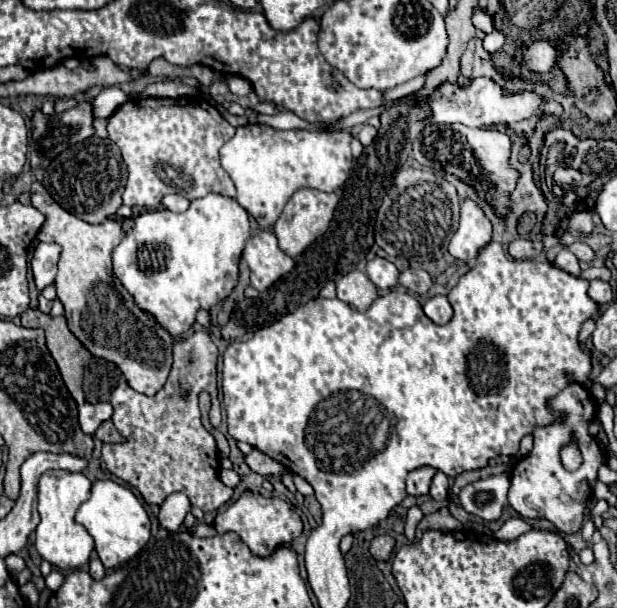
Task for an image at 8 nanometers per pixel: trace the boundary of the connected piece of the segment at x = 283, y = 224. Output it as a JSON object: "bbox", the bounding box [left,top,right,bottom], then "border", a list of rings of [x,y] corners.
{"bbox":[273,189,337,257],"border":[[[299,189],[297,193],[293,193],[293,197],[287,201],[283,213],[279,215],[279,219],[273,225],[273,233],[279,241],[279,249],[283,253],[287,253],[289,257],[297,257],[301,255],[317,237],[323,235],[323,231],[327,231],[335,207],[337,207],[337,195],[335,193],[323,193],[317,189]]]}

